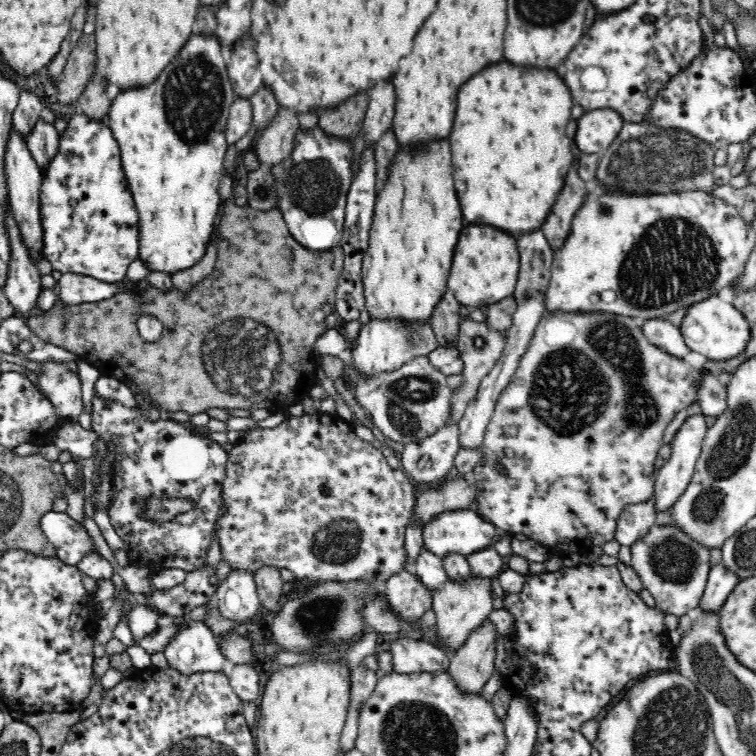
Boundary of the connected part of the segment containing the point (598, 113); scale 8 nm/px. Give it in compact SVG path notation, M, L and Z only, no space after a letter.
M614 109L585 111L578 120L576 144L582 153L603 153L614 142L625 120Z

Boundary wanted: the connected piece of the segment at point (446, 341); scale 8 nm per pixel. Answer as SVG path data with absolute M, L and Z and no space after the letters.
M448 289L441 298L432 312L430 323L438 342L444 346L456 346L461 323L461 305L452 290Z

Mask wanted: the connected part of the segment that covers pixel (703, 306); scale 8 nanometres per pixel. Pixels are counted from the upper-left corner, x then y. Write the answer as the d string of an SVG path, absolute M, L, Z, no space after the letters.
M717 295L695 303L687 308L686 316L679 326L690 350L704 354L707 360L724 362L742 354L750 342L750 324L744 314L732 304L720 300Z

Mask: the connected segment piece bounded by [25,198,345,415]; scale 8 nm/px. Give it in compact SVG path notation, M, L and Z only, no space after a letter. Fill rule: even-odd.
M229 198L220 208L220 224L217 228L218 249L217 262L214 266L214 272L208 278L204 278L200 284L196 284L192 290L186 292L170 288L170 290L162 291L160 288L154 288L152 285L143 284L138 291L122 291L112 296L113 298L101 302L86 302L76 304L76 306L63 306L60 297L56 300L54 307L48 312L41 315L33 315L25 320L30 330L47 343L52 343L73 352L84 362L91 364L98 370L102 376L110 376L116 378L119 382L126 384L128 387L139 395L148 396L152 402L156 402L162 409L168 413L182 410L188 414L198 414L198 412L206 412L208 408L267 408L271 414L278 412L286 413L286 409L292 399L300 399L304 395L308 395L310 390L317 384L317 370L320 368L320 361L314 354L314 342L324 334L326 328L325 319L335 311L336 288L340 276L344 268L344 252L339 245L329 250L310 251L296 242L291 232L288 230L283 214L276 208L265 211L256 210L248 203L244 206L236 205L234 198ZM143 315L156 317L163 325L163 333L156 342L146 342L138 333L136 327L137 321Z

